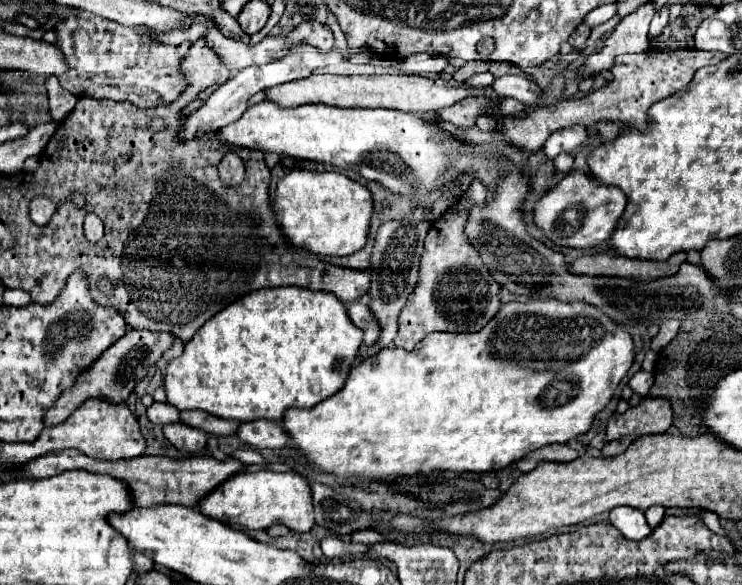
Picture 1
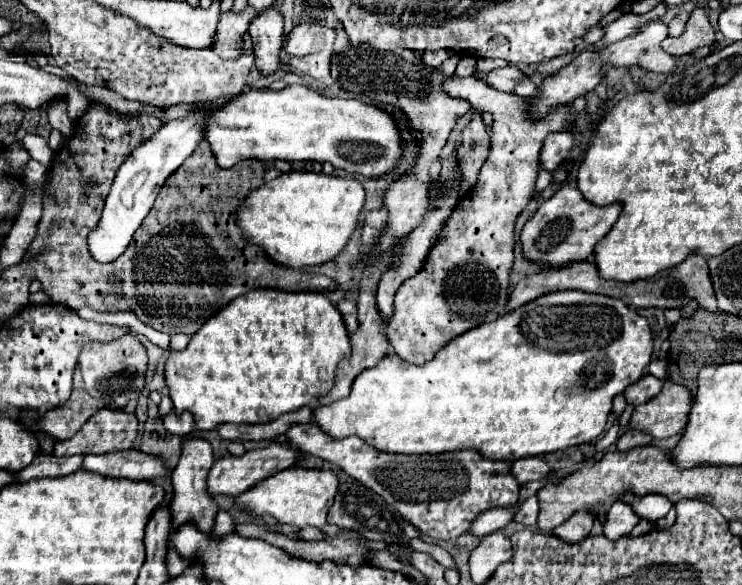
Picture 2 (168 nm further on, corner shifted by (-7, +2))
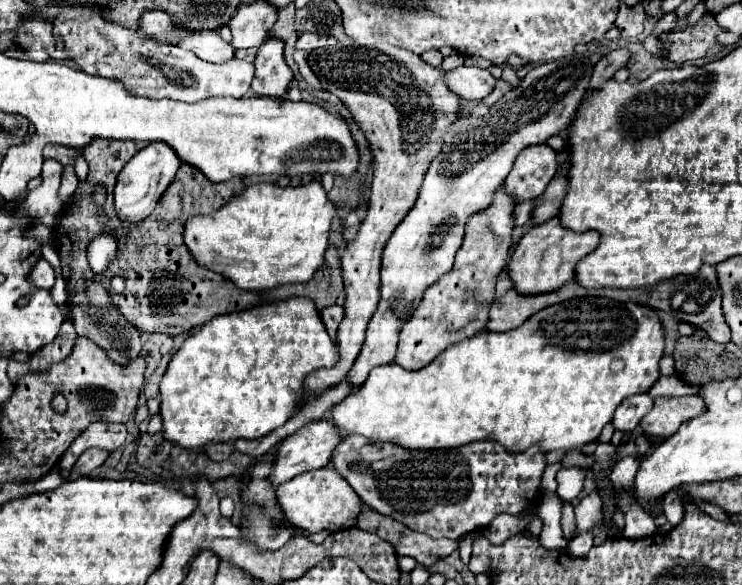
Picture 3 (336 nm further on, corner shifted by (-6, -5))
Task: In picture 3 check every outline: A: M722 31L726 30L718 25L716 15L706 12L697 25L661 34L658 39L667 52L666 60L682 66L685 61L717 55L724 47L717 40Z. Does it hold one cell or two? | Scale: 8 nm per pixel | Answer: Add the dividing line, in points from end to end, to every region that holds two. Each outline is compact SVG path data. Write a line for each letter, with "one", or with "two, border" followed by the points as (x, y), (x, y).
A: one

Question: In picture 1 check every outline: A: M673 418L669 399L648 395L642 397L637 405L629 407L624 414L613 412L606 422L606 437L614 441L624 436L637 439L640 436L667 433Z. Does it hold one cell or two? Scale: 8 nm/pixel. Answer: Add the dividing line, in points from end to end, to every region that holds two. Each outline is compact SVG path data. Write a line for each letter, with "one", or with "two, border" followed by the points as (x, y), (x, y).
A: one

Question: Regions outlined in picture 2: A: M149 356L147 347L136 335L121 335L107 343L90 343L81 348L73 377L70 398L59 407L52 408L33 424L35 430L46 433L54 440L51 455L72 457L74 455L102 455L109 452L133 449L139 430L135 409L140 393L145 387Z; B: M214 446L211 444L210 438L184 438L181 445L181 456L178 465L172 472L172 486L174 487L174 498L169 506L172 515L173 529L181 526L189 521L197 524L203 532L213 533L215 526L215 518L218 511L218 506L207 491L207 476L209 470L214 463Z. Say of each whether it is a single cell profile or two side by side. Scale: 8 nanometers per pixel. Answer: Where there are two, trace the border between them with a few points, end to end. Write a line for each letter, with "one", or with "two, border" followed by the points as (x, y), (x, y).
A: two, border (133, 413), (122, 409), (102, 407), (73, 435), (66, 439), (54, 441)
B: one

